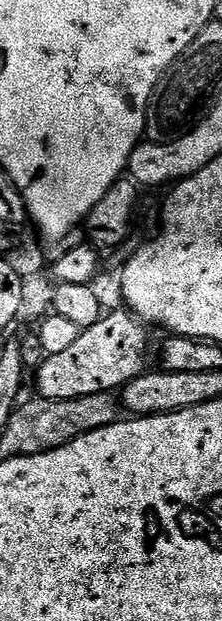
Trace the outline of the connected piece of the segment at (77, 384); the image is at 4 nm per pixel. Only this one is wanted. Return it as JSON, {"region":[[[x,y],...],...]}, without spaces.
{"region":[[[108,312],[100,317],[93,327],[82,330],[77,343],[61,351],[61,355],[44,356],[38,366],[38,396],[50,401],[68,401],[85,395],[111,393],[115,389],[122,390],[133,378],[145,372],[148,368],[148,330],[144,322],[136,319],[130,312],[122,312]]]}

